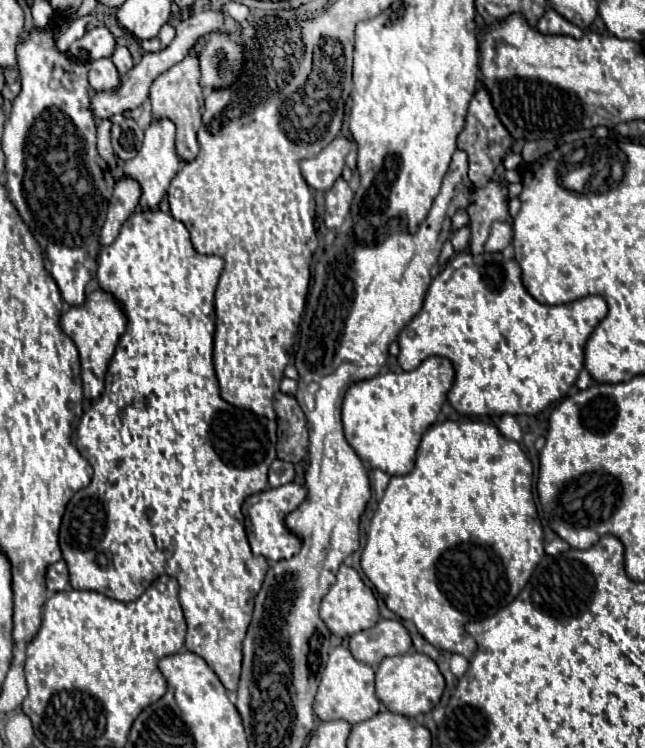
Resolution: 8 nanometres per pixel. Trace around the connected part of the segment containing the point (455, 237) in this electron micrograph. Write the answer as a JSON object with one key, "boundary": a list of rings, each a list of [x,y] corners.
{"boundary":[[[470,226],[458,228],[458,230],[452,234],[450,242],[452,242],[452,246],[454,246],[454,250],[456,250],[456,252],[464,250],[464,248],[468,246],[468,242],[470,242]]]}

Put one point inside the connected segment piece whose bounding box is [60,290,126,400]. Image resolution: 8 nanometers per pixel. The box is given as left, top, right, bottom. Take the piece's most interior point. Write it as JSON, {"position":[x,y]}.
{"position":[96,326]}

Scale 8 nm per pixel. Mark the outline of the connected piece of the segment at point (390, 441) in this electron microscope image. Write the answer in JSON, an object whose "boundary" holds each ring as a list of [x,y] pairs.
{"boundary":[[[440,356],[426,358],[410,372],[388,372],[354,382],[342,404],[342,422],[348,444],[362,460],[368,460],[372,468],[380,468],[390,476],[408,474],[414,468],[420,438],[428,426],[436,422],[452,382],[454,368],[448,358]]]}

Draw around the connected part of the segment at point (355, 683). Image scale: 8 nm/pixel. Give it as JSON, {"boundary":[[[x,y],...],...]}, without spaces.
{"boundary":[[[336,646],[330,652],[322,682],[314,698],[314,714],[320,720],[346,720],[348,724],[358,724],[372,718],[380,710],[380,702],[374,694],[374,670],[364,662],[358,662],[348,648]]]}

